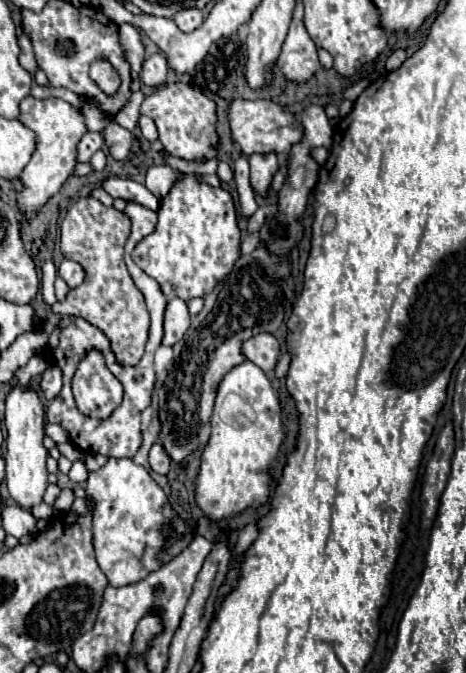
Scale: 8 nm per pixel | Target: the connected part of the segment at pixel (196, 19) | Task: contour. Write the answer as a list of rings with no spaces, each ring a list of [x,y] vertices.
[[[189,7],[189,9],[179,11],[179,13],[173,17],[173,21],[177,23],[179,29],[185,29],[185,31],[197,29],[197,25],[201,25],[201,21],[203,21],[203,11],[197,9],[197,7]]]

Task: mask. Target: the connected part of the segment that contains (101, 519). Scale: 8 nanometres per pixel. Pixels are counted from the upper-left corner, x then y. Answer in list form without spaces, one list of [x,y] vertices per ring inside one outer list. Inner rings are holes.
[[[109,457],[101,469],[89,473],[87,495],[95,499],[93,545],[97,563],[107,575],[111,587],[137,583],[161,567],[157,565],[157,549],[161,549],[161,525],[173,523],[175,529],[187,533],[185,523],[177,517],[163,489],[141,465],[135,465],[131,459]]]

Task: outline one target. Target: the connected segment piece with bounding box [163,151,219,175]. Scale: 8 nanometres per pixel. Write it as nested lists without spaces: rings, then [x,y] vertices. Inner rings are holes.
[[[163,151],[163,154],[166,164],[182,173],[195,173],[201,175],[213,174],[216,172],[219,163],[217,158],[212,158],[206,162],[189,162],[173,157],[166,151]]]

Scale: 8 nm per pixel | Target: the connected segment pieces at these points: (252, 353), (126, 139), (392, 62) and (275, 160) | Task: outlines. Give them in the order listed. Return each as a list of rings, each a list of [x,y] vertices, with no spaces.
[[[259,333],[257,337],[251,337],[249,341],[245,341],[243,353],[249,361],[253,361],[269,375],[275,369],[275,363],[281,353],[281,345],[271,333]]]
[[[111,121],[105,131],[103,131],[103,137],[105,137],[105,143],[109,145],[109,151],[115,159],[123,161],[129,151],[131,151],[131,143],[133,143],[133,133],[127,131],[125,127],[117,125],[115,121]]]
[[[398,49],[394,51],[386,61],[385,68],[388,72],[398,69],[402,63],[407,59],[406,51],[403,49]]]
[[[267,153],[267,155],[251,155],[249,157],[249,165],[251,165],[251,187],[257,195],[267,197],[269,195],[269,187],[271,187],[271,179],[279,169],[279,157],[275,153]]]

